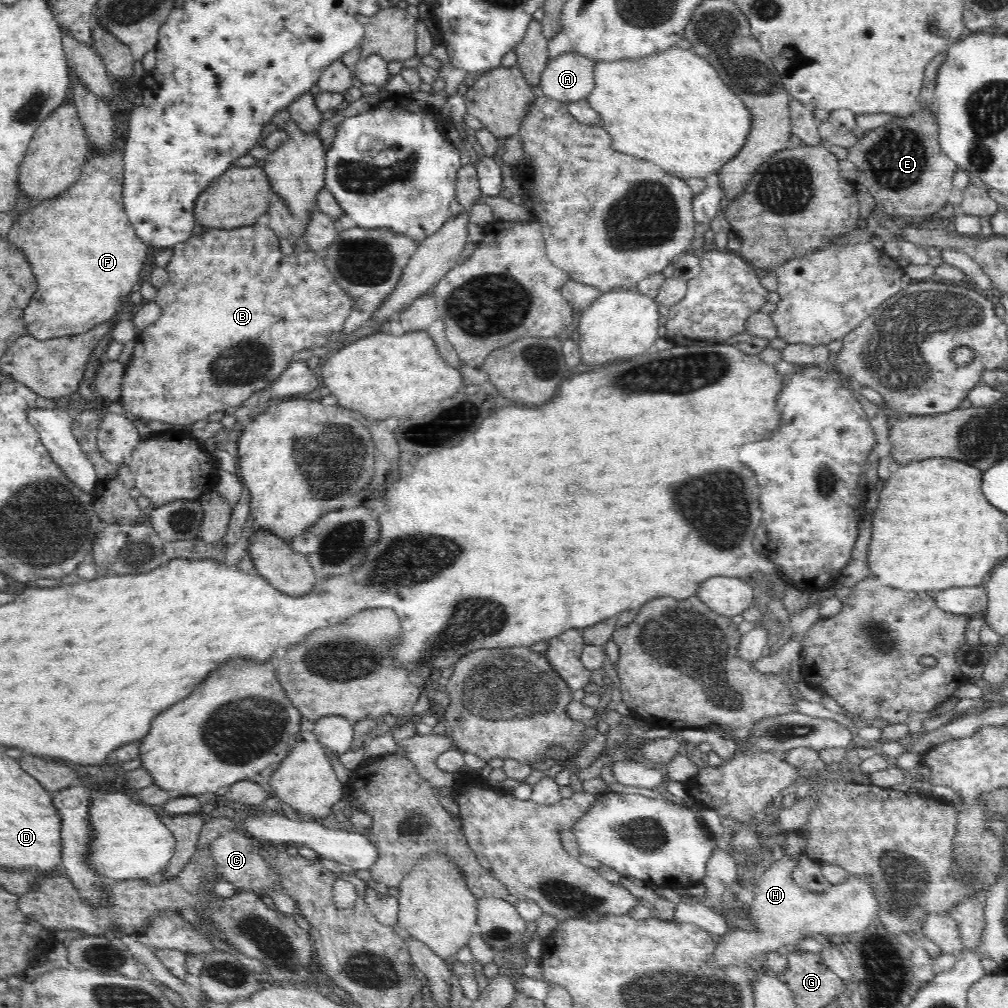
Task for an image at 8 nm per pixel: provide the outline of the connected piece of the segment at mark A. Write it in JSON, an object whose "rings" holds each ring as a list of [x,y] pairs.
{"rings":[[[564,52],[543,67],[542,94],[566,103],[584,100],[594,88],[594,64],[580,54]]]}

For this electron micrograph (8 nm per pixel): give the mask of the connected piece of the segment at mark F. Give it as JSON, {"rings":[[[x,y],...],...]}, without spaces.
{"rings":[[[115,147],[109,153],[94,153],[92,152],[86,162],[82,165],[82,170],[77,182],[64,194],[60,192],[58,198],[54,200],[46,200],[40,206],[31,206],[23,215],[16,215],[15,220],[8,231],[6,238],[12,245],[18,247],[20,251],[26,255],[26,259],[30,263],[32,272],[37,280],[38,286],[36,292],[32,295],[28,306],[23,312],[23,321],[25,324],[26,334],[32,335],[38,340],[50,340],[50,338],[60,338],[60,336],[72,336],[82,334],[92,330],[94,326],[98,326],[100,322],[112,319],[113,316],[120,310],[122,304],[128,300],[130,293],[136,289],[141,281],[140,272],[144,268],[146,256],[148,256],[147,244],[138,237],[130,219],[127,217],[125,208],[123,207],[123,152]]]}

